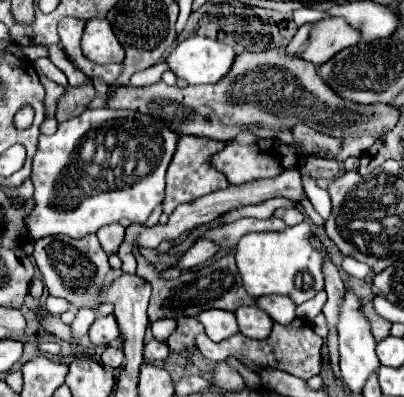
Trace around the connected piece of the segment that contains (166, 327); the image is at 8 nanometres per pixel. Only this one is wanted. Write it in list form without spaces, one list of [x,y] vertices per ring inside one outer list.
[[[156,320],[150,328],[152,328],[152,334],[156,340],[166,340],[174,332],[176,322],[174,320]]]

